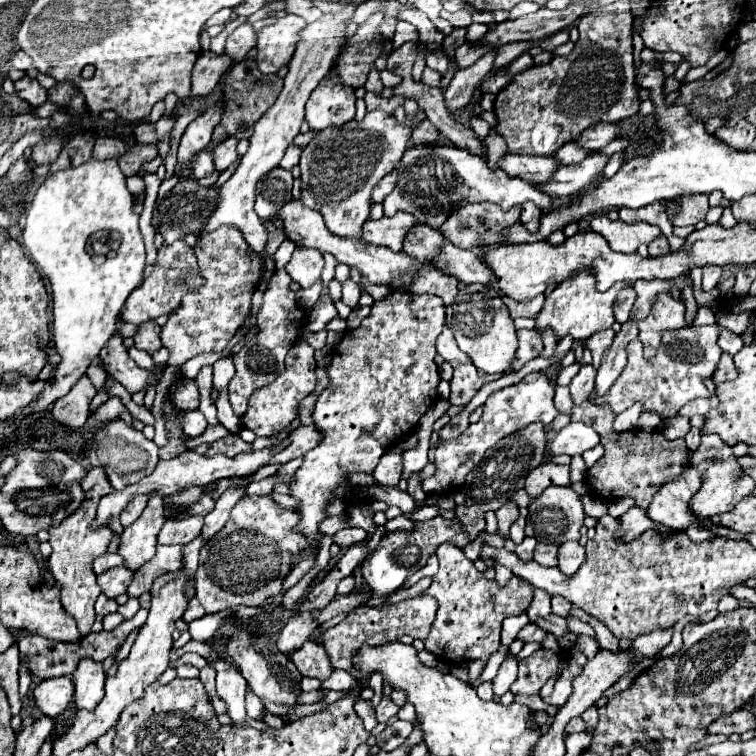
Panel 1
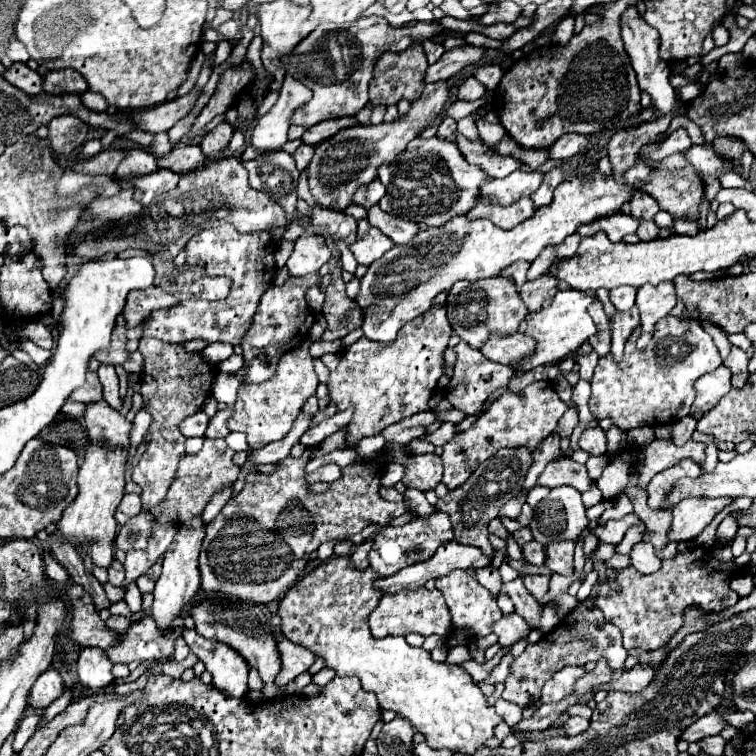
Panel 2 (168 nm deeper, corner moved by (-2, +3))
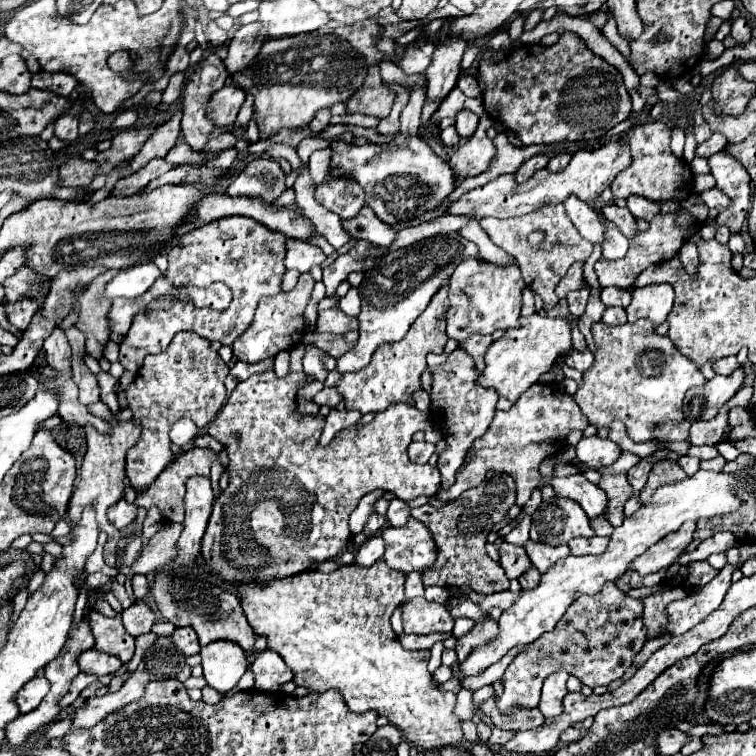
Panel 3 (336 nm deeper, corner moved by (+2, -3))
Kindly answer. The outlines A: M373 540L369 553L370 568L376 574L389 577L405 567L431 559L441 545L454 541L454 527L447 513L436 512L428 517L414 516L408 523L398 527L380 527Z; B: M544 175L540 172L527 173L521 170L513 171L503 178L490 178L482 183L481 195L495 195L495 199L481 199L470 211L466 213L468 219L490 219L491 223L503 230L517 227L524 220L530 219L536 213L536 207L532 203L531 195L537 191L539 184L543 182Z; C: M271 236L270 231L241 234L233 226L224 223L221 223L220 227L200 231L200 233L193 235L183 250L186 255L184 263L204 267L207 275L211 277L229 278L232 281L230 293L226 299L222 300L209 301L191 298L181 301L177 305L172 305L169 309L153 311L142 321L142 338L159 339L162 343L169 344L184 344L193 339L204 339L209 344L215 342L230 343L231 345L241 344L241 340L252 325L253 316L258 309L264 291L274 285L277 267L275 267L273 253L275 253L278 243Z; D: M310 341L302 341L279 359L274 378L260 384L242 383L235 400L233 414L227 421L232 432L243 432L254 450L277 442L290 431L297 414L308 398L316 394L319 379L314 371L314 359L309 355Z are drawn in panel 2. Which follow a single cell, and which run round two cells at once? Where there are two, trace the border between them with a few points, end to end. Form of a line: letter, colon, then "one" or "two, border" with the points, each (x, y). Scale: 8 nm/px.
A: one
B: two, border (529, 197), (522, 196), (506, 206), (484, 204), (481, 200)
C: one
D: one

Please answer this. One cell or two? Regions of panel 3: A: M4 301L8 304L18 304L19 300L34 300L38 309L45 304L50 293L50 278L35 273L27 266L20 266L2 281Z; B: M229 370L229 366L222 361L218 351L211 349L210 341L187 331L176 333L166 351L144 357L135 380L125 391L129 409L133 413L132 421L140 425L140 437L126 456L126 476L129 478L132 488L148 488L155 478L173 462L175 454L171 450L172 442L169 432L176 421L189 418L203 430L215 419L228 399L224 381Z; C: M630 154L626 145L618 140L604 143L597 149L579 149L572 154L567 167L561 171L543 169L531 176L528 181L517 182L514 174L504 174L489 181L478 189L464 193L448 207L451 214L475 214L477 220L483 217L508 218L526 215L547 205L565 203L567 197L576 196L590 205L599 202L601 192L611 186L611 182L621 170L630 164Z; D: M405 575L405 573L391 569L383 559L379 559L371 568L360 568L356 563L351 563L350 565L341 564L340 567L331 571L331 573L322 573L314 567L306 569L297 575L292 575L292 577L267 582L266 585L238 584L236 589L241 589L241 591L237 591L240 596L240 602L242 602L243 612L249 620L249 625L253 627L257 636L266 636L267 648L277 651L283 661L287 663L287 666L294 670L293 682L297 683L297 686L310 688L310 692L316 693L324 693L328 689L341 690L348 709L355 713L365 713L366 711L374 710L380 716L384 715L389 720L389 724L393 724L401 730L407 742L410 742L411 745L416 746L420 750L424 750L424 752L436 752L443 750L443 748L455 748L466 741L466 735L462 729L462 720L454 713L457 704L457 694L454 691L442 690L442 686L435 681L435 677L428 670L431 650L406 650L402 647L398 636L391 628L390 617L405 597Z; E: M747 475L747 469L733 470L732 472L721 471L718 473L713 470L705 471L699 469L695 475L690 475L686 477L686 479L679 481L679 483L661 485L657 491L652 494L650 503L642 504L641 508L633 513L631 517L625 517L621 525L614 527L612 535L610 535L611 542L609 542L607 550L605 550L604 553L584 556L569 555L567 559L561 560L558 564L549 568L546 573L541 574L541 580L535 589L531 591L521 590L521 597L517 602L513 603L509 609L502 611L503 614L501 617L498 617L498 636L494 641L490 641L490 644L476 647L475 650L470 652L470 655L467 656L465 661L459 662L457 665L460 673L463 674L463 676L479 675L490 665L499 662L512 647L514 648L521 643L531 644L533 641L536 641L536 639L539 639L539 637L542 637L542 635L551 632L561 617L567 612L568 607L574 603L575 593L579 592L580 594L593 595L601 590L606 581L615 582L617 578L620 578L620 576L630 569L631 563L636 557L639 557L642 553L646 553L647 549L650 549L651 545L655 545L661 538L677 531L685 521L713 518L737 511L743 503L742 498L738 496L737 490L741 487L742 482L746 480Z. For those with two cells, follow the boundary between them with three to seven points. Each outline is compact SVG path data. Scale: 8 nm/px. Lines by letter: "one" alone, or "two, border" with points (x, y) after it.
A: one
B: one
C: one
D: one
E: one

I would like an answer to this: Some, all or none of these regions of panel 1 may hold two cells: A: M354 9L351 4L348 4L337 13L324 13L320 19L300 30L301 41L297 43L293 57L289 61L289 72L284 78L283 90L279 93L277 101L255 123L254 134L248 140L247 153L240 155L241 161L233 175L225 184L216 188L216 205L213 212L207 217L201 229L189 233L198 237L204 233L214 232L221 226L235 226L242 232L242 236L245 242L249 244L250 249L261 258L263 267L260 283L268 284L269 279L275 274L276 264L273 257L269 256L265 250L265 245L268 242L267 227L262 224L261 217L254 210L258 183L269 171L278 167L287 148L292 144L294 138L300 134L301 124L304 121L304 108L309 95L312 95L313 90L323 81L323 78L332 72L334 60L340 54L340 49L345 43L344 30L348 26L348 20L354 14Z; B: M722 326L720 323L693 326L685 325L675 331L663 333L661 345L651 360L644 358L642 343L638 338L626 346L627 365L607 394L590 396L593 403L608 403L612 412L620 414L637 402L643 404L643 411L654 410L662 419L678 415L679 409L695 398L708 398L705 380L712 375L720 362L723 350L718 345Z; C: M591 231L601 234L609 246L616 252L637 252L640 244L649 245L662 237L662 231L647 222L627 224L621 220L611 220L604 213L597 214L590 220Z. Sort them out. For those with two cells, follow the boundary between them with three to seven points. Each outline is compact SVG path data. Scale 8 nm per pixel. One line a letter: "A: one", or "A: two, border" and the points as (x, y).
A: one
B: one
C: one

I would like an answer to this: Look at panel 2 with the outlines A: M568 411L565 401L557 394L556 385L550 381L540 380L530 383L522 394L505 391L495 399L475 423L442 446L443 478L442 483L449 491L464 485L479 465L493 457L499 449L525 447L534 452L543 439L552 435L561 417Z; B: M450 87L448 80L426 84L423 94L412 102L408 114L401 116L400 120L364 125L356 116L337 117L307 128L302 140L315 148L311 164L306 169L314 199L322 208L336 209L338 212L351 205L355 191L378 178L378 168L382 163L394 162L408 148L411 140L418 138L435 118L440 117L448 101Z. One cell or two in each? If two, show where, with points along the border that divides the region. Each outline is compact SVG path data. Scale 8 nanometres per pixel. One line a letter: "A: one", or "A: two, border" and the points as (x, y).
A: one
B: two, border (360, 124), (343, 127), (314, 146)

